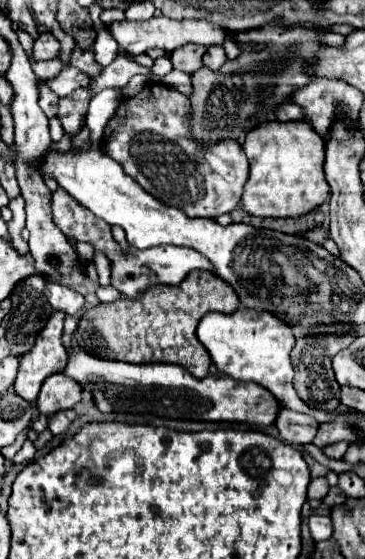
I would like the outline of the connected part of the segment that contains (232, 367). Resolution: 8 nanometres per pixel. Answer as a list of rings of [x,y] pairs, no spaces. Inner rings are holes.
[[[238,308],[236,312],[232,314],[220,314],[220,312],[210,312],[206,314],[200,324],[198,324],[198,330],[196,330],[196,336],[198,340],[204,344],[204,348],[210,352],[210,358],[212,362],[216,364],[216,368],[238,380],[238,382],[256,382],[260,384],[262,388],[266,388],[268,392],[274,394],[274,398],[284,406],[284,408],[290,408],[294,412],[301,412],[312,416],[318,423],[331,422],[334,419],[334,415],[324,410],[310,408],[307,404],[304,404],[298,396],[296,396],[296,390],[292,388],[292,362],[290,362],[290,352],[296,344],[296,338],[292,334],[292,328],[288,324],[284,324],[280,318],[272,316],[270,312],[248,312],[248,308]]]

